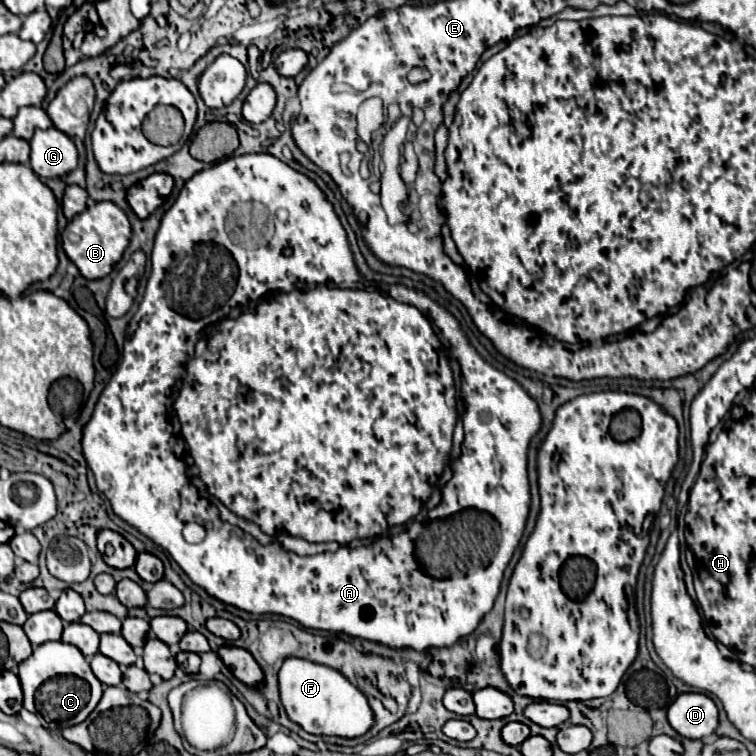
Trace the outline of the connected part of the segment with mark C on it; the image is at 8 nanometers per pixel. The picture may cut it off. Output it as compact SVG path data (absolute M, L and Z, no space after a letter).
M46 641L44 645L38 645L32 655L18 665L18 679L24 691L24 707L30 711L38 709L46 721L56 721L58 725L82 723L102 697L100 681L94 677L89 661L84 659L80 649L62 641Z

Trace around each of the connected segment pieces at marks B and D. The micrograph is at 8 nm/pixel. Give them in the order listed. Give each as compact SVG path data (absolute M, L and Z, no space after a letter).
M100 201L90 205L84 213L76 215L62 233L62 245L70 261L80 269L86 279L102 279L122 259L124 249L130 243L130 221L126 213L112 201Z
M680 693L668 709L668 721L688 739L704 739L718 727L718 709L704 693Z

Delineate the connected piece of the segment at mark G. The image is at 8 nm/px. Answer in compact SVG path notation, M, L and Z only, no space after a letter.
M54 127L44 131L38 129L30 141L30 147L30 167L44 179L66 177L78 165L74 141Z

